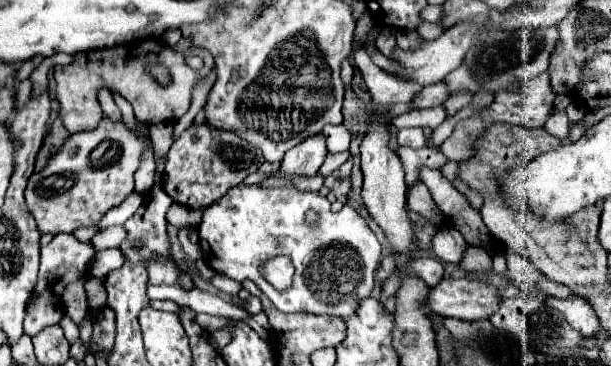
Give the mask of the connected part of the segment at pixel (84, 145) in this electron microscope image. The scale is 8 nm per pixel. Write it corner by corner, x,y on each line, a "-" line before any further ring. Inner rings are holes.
103,117
103,121
99,123
99,129
93,131
85,131
85,133
75,133
71,135
63,149
51,157
49,165
41,171
31,175
29,185
25,189
25,199
27,199
27,207
31,211
31,215
35,217
37,229
39,233
51,233
51,235
59,235
59,233
71,233
77,227
85,227
85,225
97,225
99,219
115,205
119,205
131,191
133,191
133,173
139,167
139,159
141,159
141,151
147,143
151,143
149,139
149,129
147,125
139,125
139,131
143,133
143,137
131,133
123,123
111,123
107,117

